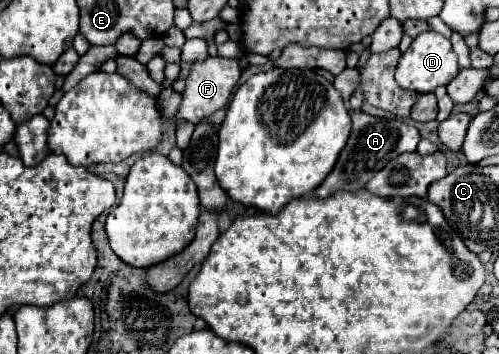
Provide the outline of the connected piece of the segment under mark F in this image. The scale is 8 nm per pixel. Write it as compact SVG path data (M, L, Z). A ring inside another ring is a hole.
M207 56L205 60L195 62L191 66L189 76L187 76L187 86L185 86L185 92L183 92L183 102L179 106L177 116L173 118L173 124L177 124L177 120L181 120L181 118L187 120L187 122L191 122L191 124L197 124L199 120L211 116L213 112L217 112L219 108L223 108L229 102L233 88L237 86L241 72L243 72L243 68L241 68L239 58Z

